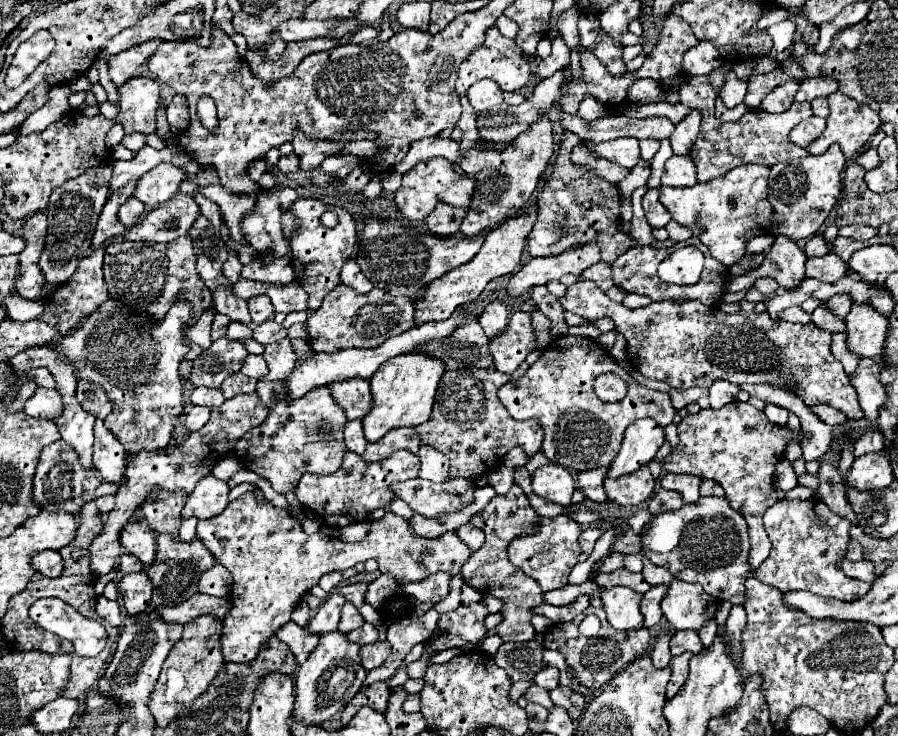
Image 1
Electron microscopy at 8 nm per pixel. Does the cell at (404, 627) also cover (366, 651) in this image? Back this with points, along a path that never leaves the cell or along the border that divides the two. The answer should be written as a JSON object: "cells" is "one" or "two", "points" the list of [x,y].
{"cells":"two","points":[[366,671],[372,670],[373,668],[378,668],[390,656],[392,648],[390,647],[389,641],[387,639]]}

